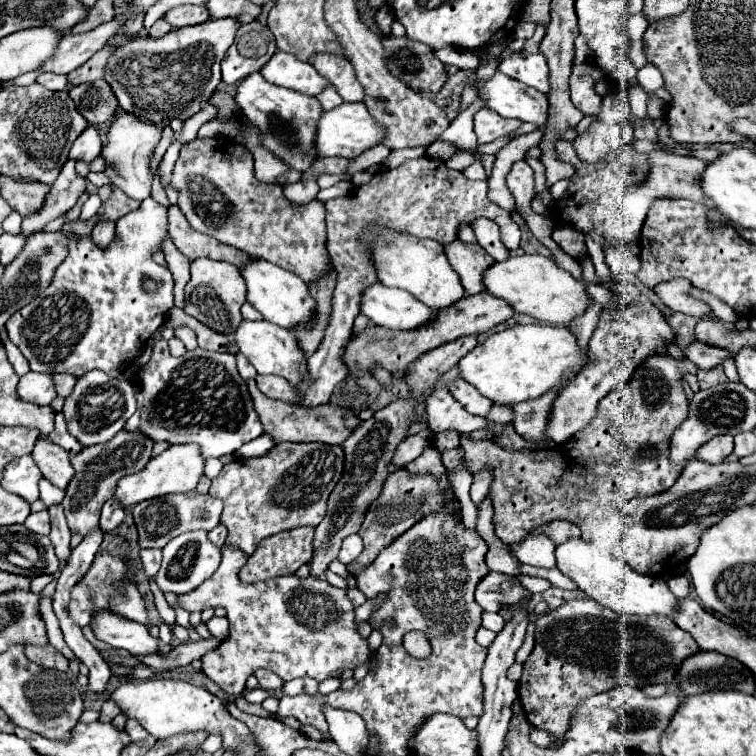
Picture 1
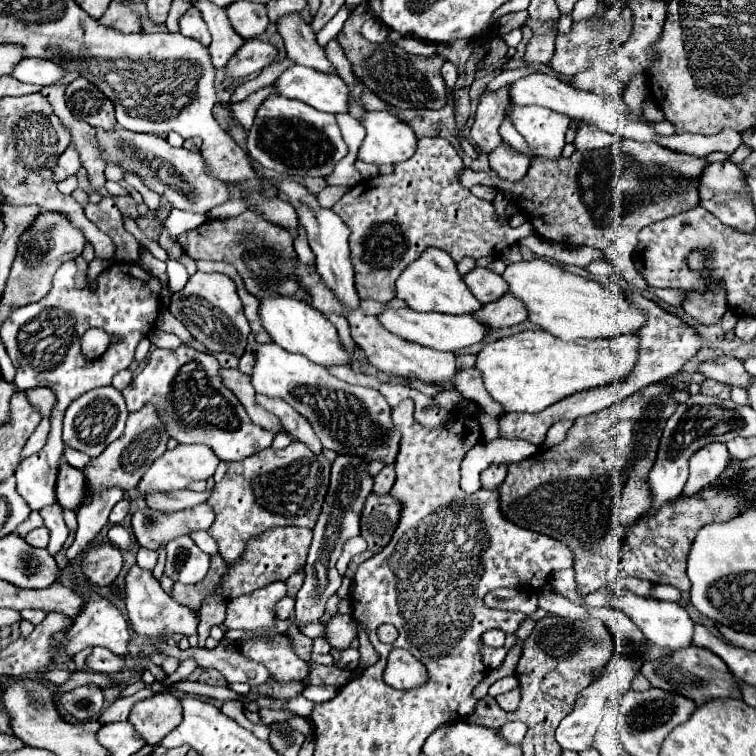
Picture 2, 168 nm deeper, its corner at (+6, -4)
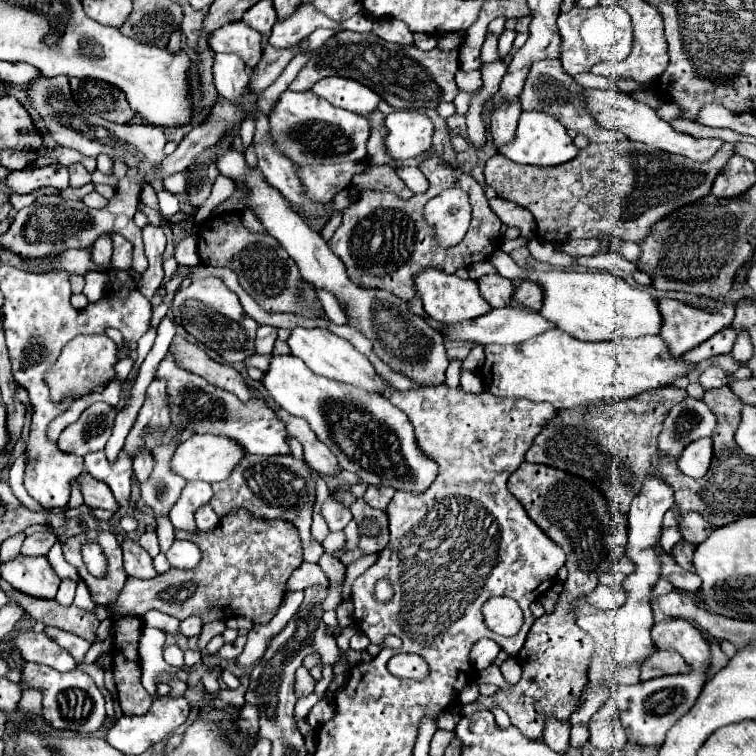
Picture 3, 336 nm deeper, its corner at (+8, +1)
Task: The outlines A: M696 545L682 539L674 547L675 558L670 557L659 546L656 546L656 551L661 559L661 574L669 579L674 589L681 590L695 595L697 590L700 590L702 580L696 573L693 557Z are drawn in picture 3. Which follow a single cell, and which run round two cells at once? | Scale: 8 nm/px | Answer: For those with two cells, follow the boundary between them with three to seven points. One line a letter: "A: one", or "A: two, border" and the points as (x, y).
A: two, border (675, 558), (682, 567), (695, 573)

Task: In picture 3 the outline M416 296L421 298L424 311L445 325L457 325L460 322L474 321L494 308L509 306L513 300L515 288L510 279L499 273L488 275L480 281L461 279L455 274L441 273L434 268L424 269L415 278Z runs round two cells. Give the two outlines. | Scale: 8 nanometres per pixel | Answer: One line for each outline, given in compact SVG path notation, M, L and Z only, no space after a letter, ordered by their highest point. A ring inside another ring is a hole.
M434 268L424 269L415 278L416 296L421 298L424 311L445 325L457 325L460 322L474 321L492 310L492 306L481 297L477 281L461 279L455 274L441 273Z
M499 273L488 275L477 281L479 293L488 302L492 309L509 306L513 300L515 288L510 279Z

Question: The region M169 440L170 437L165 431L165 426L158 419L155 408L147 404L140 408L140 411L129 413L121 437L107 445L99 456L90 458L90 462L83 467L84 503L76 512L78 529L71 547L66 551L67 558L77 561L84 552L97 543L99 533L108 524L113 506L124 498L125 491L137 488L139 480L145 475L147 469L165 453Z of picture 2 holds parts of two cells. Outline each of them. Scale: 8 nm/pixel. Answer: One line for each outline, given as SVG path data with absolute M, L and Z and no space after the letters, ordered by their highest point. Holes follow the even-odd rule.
M150 404L140 408L136 413L130 412L121 437L107 445L99 456L90 458L90 462L83 467L85 496L84 503L81 505L88 506L93 498L111 488L118 488L122 492L137 488L139 480L145 475L147 469L165 453L169 440L165 426Z
M111 488L93 498L88 506L80 506L76 512L78 529L71 547L67 549L67 558L77 561L84 552L97 543L99 533L108 524L108 518L113 506L124 498L124 492Z

